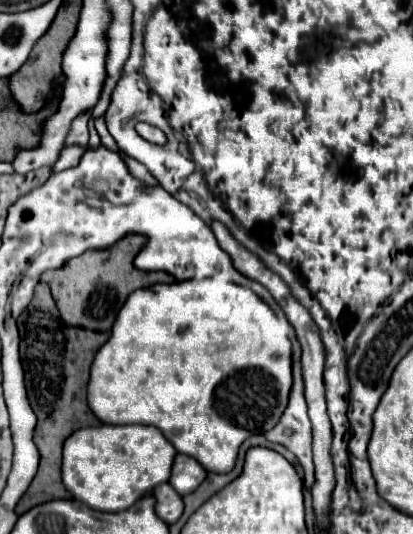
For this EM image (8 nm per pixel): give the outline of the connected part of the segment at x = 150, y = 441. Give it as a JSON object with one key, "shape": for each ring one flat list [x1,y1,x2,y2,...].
{"shape":[[102,424,80,428,64,442,62,482,76,500,86,502,94,510,120,512,128,510,154,486,168,482,174,456,176,448,156,426]]}

